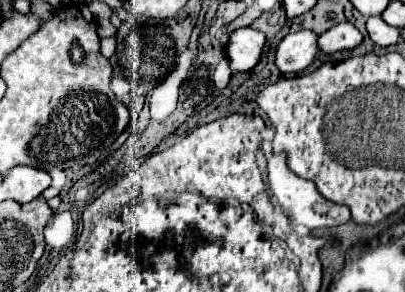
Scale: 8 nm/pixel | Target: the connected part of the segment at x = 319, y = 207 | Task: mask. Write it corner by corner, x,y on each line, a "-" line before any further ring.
263,142
263,150
265,150
265,158
267,158
267,170
269,170
269,186
273,190
273,196
275,200
279,202
279,206
285,210
285,214
289,216
289,220
293,224
301,224
301,226
307,226
309,230
315,230
315,228
335,228
335,226
341,226
345,222
351,220
351,212
347,206
339,206
335,202
329,202
325,200
313,182
305,180
305,178
299,178
295,172
291,172
285,164
285,156
283,154
273,154
271,152
271,146
269,142

